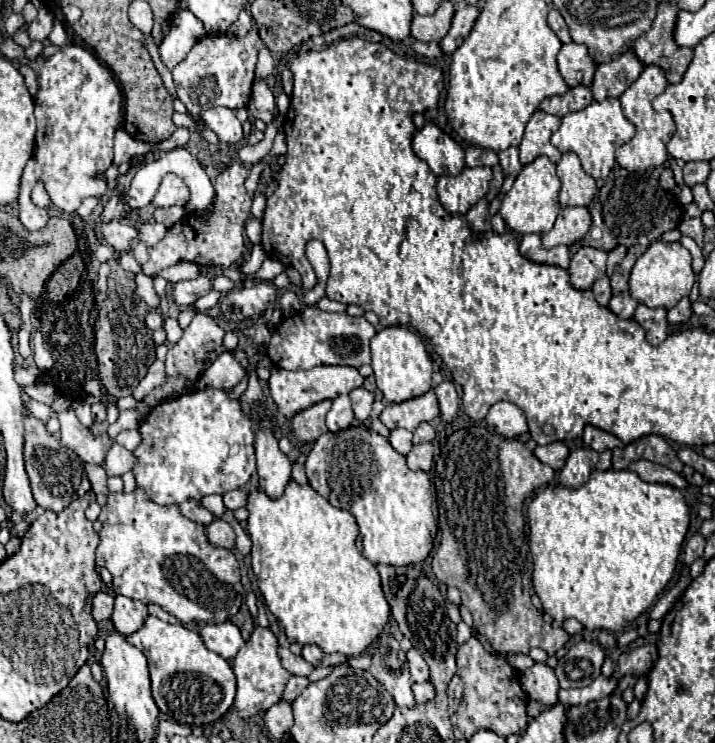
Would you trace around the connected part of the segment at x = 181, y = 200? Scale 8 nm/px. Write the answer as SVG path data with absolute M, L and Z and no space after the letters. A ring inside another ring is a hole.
M166 174L162 178L162 184L160 184L160 188L158 188L152 204L156 208L168 208L168 206L176 206L176 204L184 206L188 202L188 198L190 196L188 196L186 184L178 176Z

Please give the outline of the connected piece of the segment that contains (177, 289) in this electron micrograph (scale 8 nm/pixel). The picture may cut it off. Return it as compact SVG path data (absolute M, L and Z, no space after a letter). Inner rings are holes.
M198 276L194 280L180 280L176 284L172 284L170 288L170 298L174 304L178 306L190 306L196 298L208 294L212 290L212 282L206 276Z

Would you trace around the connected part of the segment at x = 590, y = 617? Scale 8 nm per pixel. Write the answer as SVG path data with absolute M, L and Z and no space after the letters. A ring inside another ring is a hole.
M594 470L590 474L590 480L578 490L562 486L562 484L548 486L530 500L526 508L526 516L528 516L528 526L530 526L530 556L534 562L532 584L544 610L558 622L564 622L566 618L576 618L588 630L610 630L610 632L622 630L626 624L636 620L644 610L648 610L656 602L658 594L666 588L666 584L674 576L680 548L690 524L689 508L680 489L668 484L646 484L644 480L640 480L636 472L630 472L630 470Z

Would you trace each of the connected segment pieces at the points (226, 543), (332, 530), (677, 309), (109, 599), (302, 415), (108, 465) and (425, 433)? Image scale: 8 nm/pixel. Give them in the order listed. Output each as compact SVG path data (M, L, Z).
M216 518L212 524L208 524L206 532L208 532L208 540L212 544L222 546L222 548L232 548L234 546L234 530L222 518Z
M290 478L280 498L270 498L262 490L250 492L246 510L250 512L246 530L252 540L252 570L266 606L280 620L288 640L316 644L328 654L340 652L344 656L360 656L386 626L390 606L382 594L376 566L366 560L354 544L358 536L354 516L334 508L324 496L314 492L310 484L300 486L294 478Z
M684 296L674 308L668 310L668 322L670 324L682 324L688 322L692 316L692 302L688 296Z
M108 592L94 594L94 598L92 598L92 618L96 622L108 620L112 616L112 610L114 610L114 596L112 594L108 594Z
M324 400L324 402L318 402L318 404L298 412L292 420L294 436L302 442L312 442L312 440L320 438L328 430L324 424L328 410L330 410L330 400Z
M112 444L112 448L106 454L104 470L108 476L122 476L132 468L132 464L134 464L134 456L120 444Z
M420 424L416 430L414 430L414 444L420 444L420 442L430 442L430 440L434 440L434 428L432 428L432 424Z

